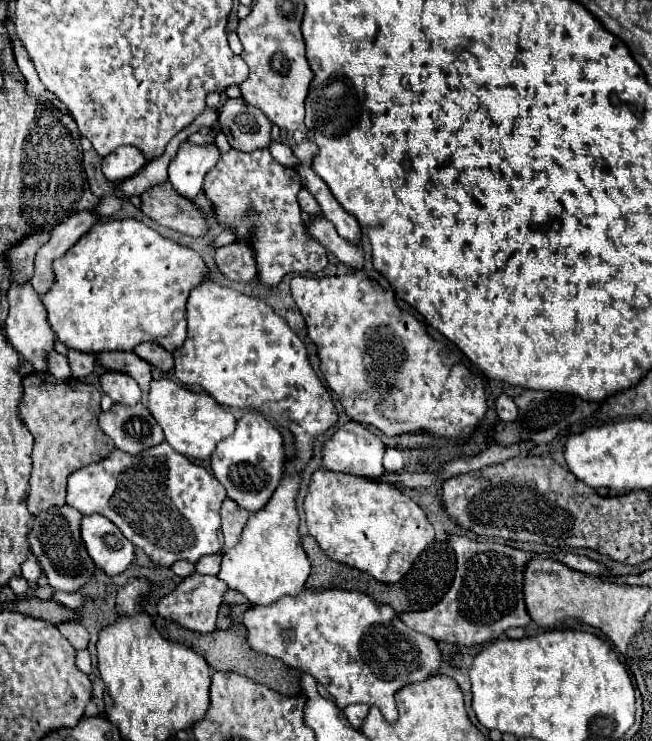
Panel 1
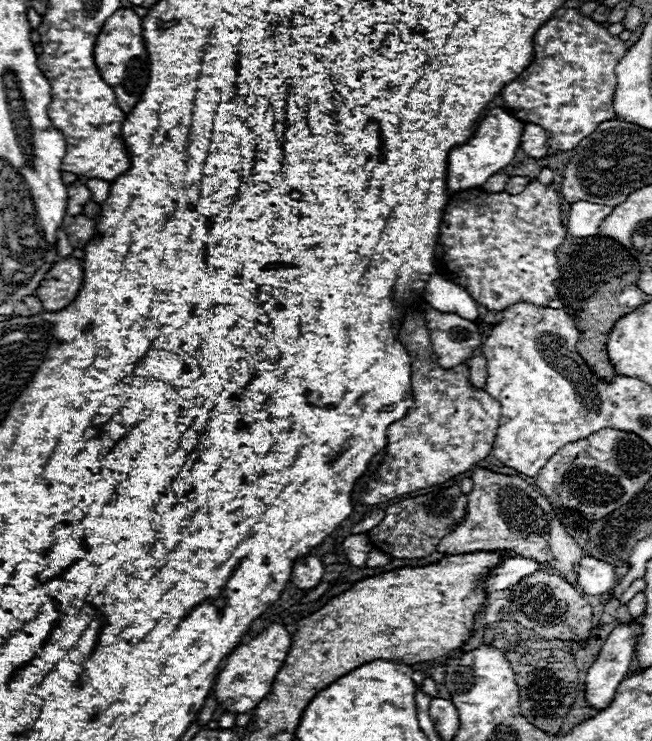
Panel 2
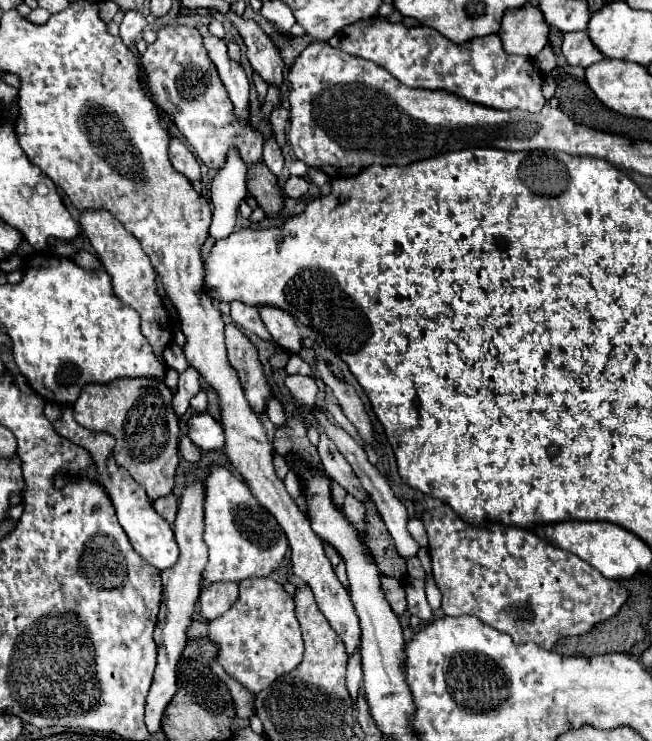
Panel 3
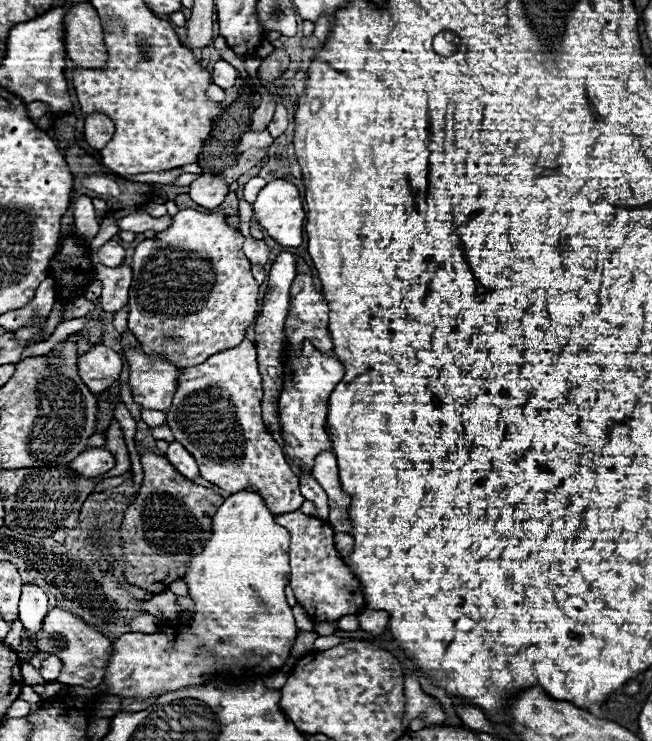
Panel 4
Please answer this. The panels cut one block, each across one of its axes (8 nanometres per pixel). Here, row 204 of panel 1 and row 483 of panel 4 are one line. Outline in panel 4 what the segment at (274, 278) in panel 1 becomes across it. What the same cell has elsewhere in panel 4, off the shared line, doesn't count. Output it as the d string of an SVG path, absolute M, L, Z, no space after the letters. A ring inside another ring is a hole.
M246 338L240 346L218 352L210 356L204 364L180 370L174 402L170 406L170 412L166 414L166 424L172 428L176 440L196 458L200 466L200 476L204 480L216 484L218 488L228 490L230 494L254 486L262 496L264 504L274 514L294 512L304 502L304 496L298 490L298 476L286 462L278 442L266 430L260 416L260 402L262 402L262 380L256 362L256 346Z

